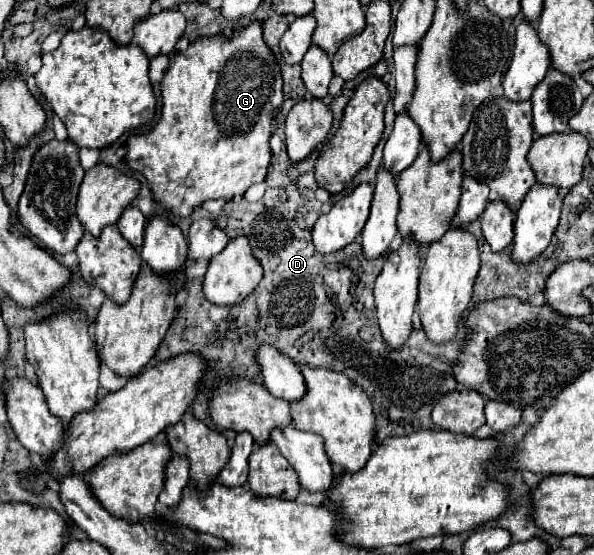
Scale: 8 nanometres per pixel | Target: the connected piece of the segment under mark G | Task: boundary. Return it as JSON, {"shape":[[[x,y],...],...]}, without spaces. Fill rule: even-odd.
{"shape":[[[252,21],[246,27],[234,29],[228,39],[224,35],[196,37],[188,45],[186,51],[180,51],[180,53],[174,53],[172,55],[170,67],[168,67],[168,71],[164,73],[164,79],[162,79],[162,115],[160,115],[160,121],[154,125],[152,131],[148,131],[144,135],[132,135],[128,139],[128,163],[130,163],[130,167],[138,169],[148,179],[148,185],[154,191],[154,197],[164,207],[168,207],[170,211],[174,211],[174,215],[178,215],[178,217],[190,217],[190,213],[198,205],[202,205],[204,201],[208,201],[208,199],[220,199],[220,197],[222,199],[234,199],[234,197],[242,197],[248,187],[252,187],[252,185],[256,185],[256,183],[260,183],[260,181],[266,179],[266,171],[268,171],[270,157],[272,157],[272,151],[270,151],[270,145],[268,145],[270,135],[272,135],[272,121],[276,117],[276,109],[280,111],[282,103],[284,103],[284,93],[282,93],[280,65],[276,61],[276,55],[270,51],[270,47],[266,45],[266,41],[262,39],[262,23]]]}

